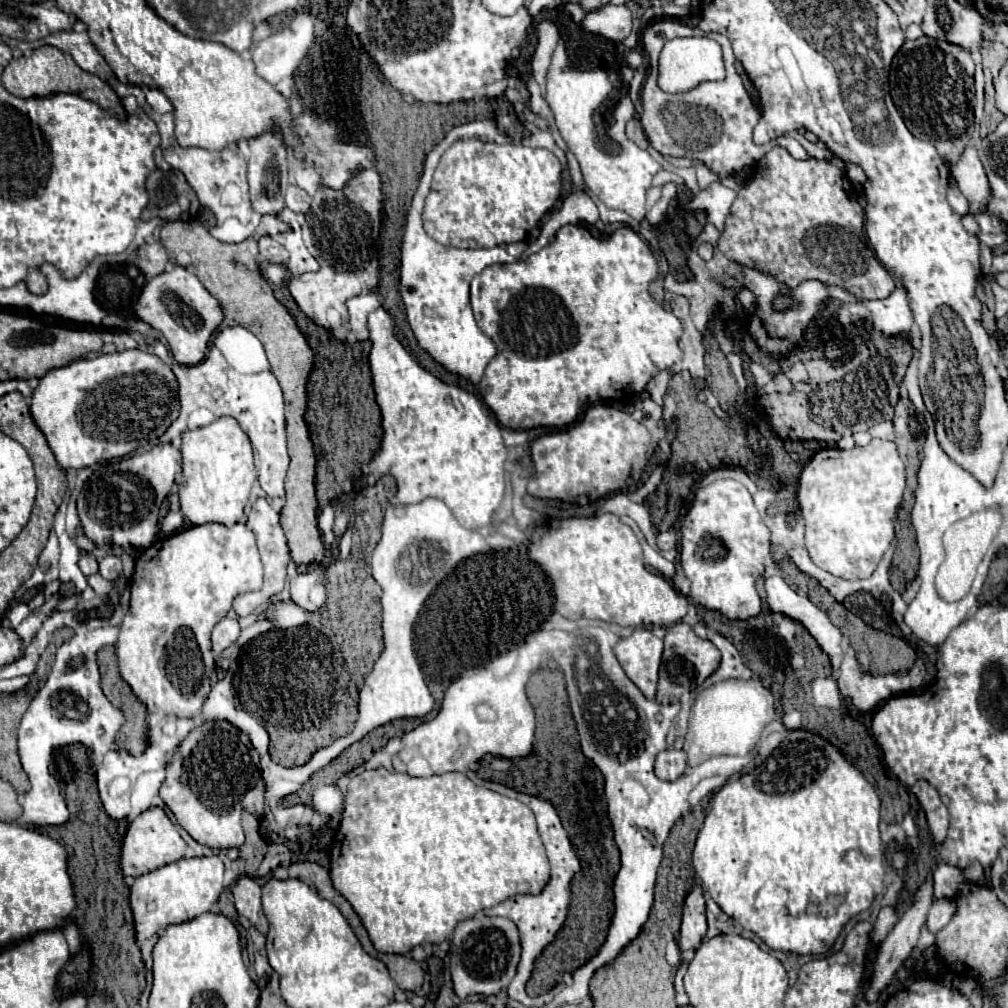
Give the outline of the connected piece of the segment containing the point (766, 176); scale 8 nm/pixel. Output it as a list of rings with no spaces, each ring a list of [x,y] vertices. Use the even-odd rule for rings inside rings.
[[[772,147],[760,161],[758,161],[758,171],[754,175],[754,179],[744,185],[740,191],[738,191],[738,197],[734,199],[732,203],[732,209],[730,209],[730,215],[726,217],[726,229],[722,231],[720,235],[720,241],[718,241],[718,249],[732,261],[736,263],[742,263],[746,267],[752,267],[752,269],[758,269],[758,271],[764,271],[764,273],[770,273],[772,277],[784,281],[788,287],[794,287],[802,281],[808,281],[808,279],[818,279],[822,281],[824,285],[838,285],[842,289],[846,289],[848,293],[852,293],[856,299],[860,301],[866,301],[866,299],[886,299],[892,291],[894,291],[894,279],[890,277],[890,273],[884,269],[884,265],[876,259],[876,253],[874,249],[870,247],[868,243],[868,237],[864,233],[864,209],[860,207],[860,203],[856,201],[856,193],[852,189],[852,183],[848,181],[848,177],[836,167],[836,165],[830,165],[830,161],[826,159],[810,159],[810,161],[798,161],[794,159],[786,149],[782,147]]]

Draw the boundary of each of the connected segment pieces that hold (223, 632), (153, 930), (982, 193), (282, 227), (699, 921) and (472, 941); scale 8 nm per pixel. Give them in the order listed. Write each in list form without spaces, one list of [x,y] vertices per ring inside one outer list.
[[[224,617],[222,621],[216,623],[212,629],[212,649],[216,655],[220,655],[228,645],[232,645],[240,635],[240,625],[236,619]]]
[[[210,855],[210,857],[196,857],[196,859],[180,859],[176,863],[164,865],[156,871],[138,877],[130,893],[136,939],[138,941],[150,939],[152,935],[156,935],[160,929],[166,929],[168,925],[184,923],[210,911],[210,907],[218,901],[224,889],[222,875],[224,875],[222,859],[218,855]]]
[[[966,147],[960,161],[952,167],[952,177],[956,179],[960,191],[972,205],[986,205],[992,197],[990,181],[984,173],[984,167],[978,159],[974,147]]]
[[[263,215],[256,229],[257,236],[275,236],[278,233],[289,231],[289,226],[282,222],[278,216]]]
[[[694,885],[684,901],[684,917],[680,927],[680,949],[698,949],[706,935],[706,905],[700,885]]]
[[[476,913],[456,925],[450,939],[450,971],[454,981],[454,993],[460,999],[468,995],[498,995],[504,991],[516,975],[520,961],[518,927],[506,917],[488,917]]]

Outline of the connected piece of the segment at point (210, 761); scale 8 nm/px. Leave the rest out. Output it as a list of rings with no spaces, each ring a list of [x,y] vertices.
[[[226,721],[204,723],[194,729],[170,759],[160,797],[176,821],[210,849],[240,847],[244,843],[242,811],[264,815],[264,781],[258,767],[258,753],[250,739]]]

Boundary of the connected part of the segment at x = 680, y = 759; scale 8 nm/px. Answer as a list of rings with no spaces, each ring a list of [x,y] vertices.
[[[666,749],[658,753],[654,773],[662,781],[676,781],[686,769],[686,753],[676,749]]]

